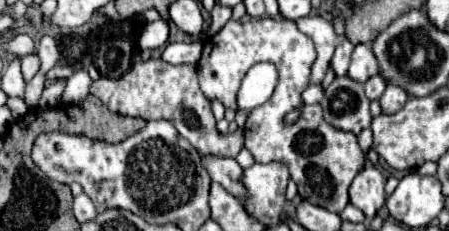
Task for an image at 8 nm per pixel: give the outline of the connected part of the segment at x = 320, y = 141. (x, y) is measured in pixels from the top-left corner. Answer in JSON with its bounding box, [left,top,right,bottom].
[197,17,365,213]

